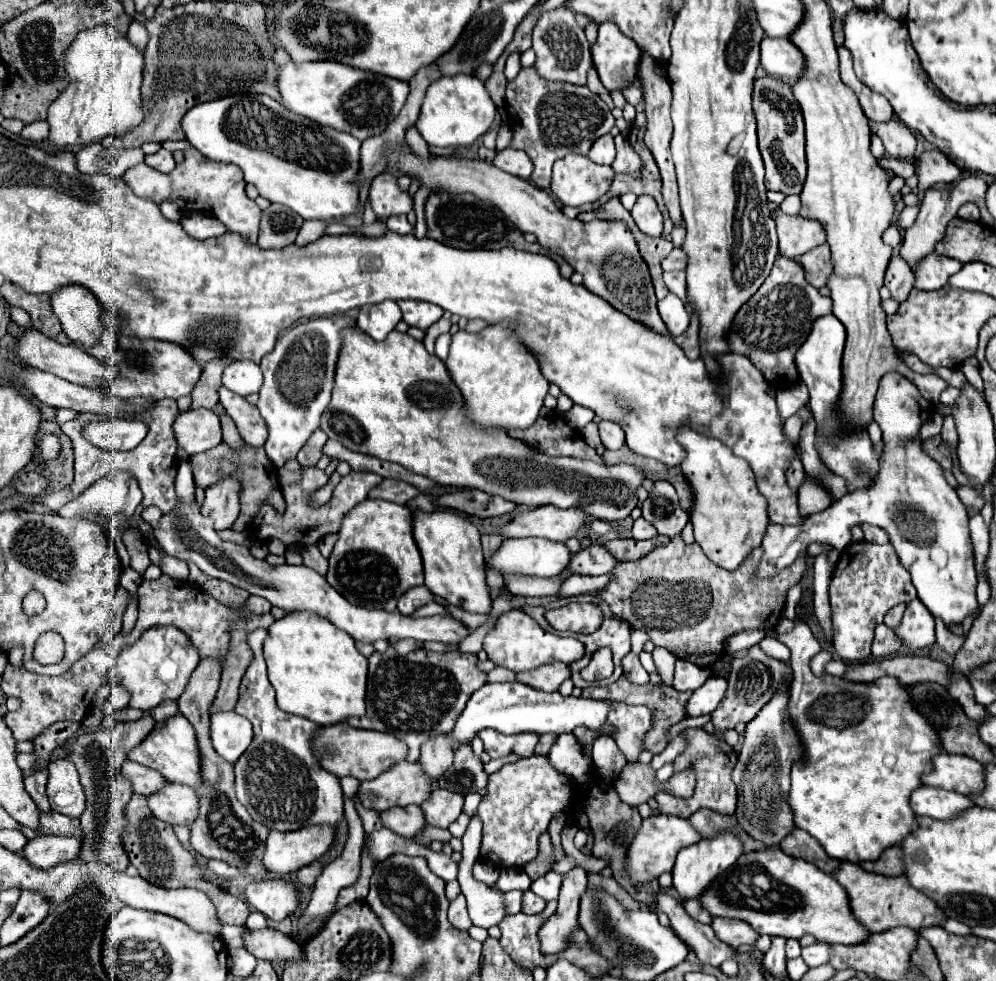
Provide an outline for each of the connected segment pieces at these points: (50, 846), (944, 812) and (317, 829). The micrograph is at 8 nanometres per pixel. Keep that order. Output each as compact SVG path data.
M82 834L74 836L38 836L24 846L24 858L36 868L50 868L64 860L78 858L82 850Z
M920 786L912 792L912 810L918 816L930 816L934 820L952 820L960 812L974 806L970 796L956 794L952 790L932 788L932 786Z
M328 824L308 826L294 832L272 830L266 842L264 866L278 876L292 876L302 866L320 858L336 840L336 828Z

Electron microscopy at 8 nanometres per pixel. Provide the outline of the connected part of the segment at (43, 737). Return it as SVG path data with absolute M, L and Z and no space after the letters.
M56 722L56 724L48 726L40 736L36 736L36 740L34 740L34 754L38 756L36 770L44 768L46 762L50 760L50 752L56 746L62 746L70 736L74 736L78 728L80 728L80 724L76 724L76 722Z

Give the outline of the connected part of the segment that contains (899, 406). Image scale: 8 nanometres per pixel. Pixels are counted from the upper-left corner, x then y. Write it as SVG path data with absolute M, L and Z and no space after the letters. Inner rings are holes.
M898 372L884 374L874 400L874 420L880 426L884 440L884 450L878 462L880 468L874 480L866 488L844 494L830 508L808 516L802 524L770 524L762 542L764 554L754 576L758 580L776 576L782 568L792 564L800 552L806 552L812 542L832 544L836 550L844 550L854 526L872 524L890 536L890 544L894 546L900 564L910 572L918 598L932 616L940 616L944 624L950 626L962 624L970 612L980 610L976 602L978 580L968 530L968 510L960 502L956 490L946 482L942 466L922 448L918 434L926 412L932 412L932 408L928 410L928 404L922 404L920 390L912 380Z

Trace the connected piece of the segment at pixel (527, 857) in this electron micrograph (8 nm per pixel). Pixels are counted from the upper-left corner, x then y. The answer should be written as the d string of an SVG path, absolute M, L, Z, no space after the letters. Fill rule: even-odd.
M530 756L510 764L504 764L498 772L490 774L488 796L478 806L478 816L484 822L480 856L496 866L522 868L538 854L538 838L548 830L556 812L562 812L570 804L572 784L550 766L546 756Z

